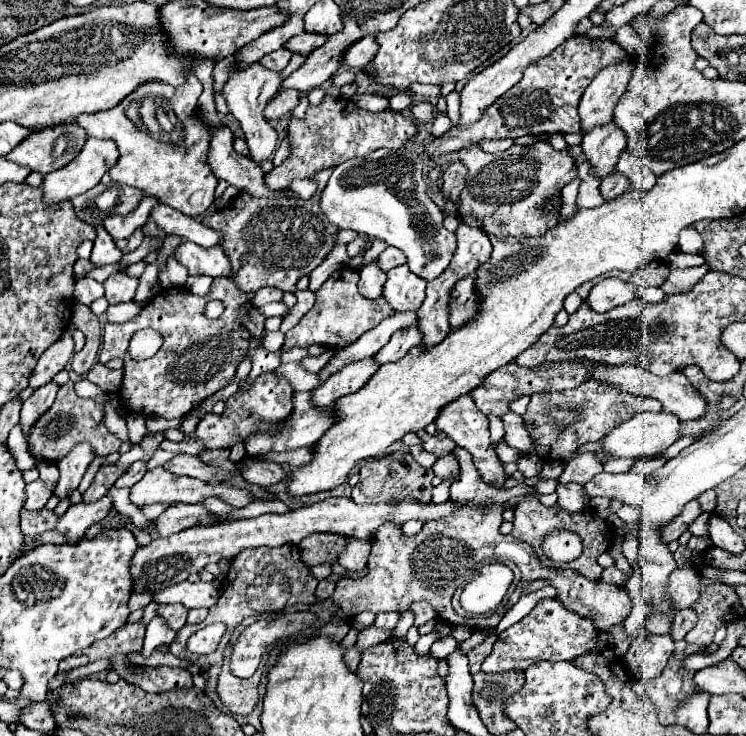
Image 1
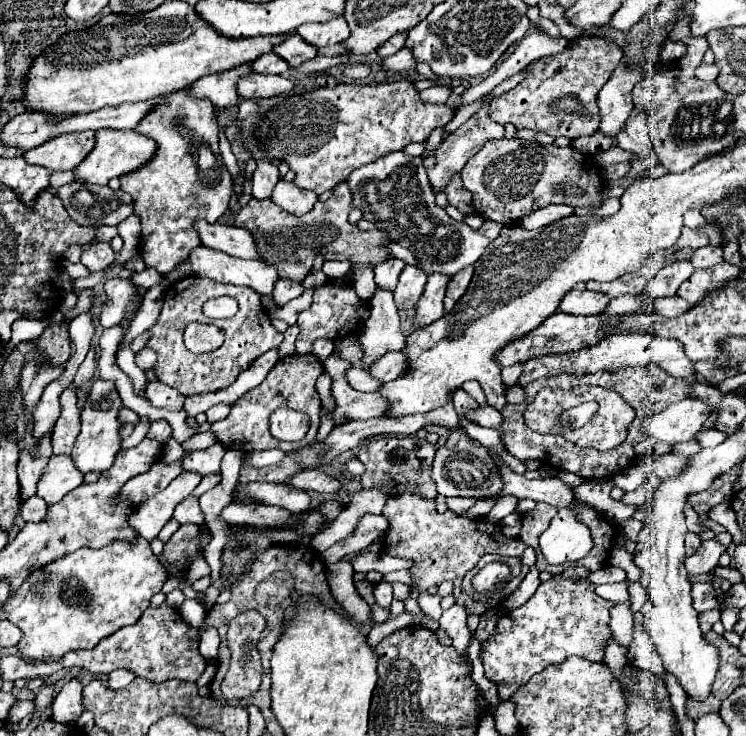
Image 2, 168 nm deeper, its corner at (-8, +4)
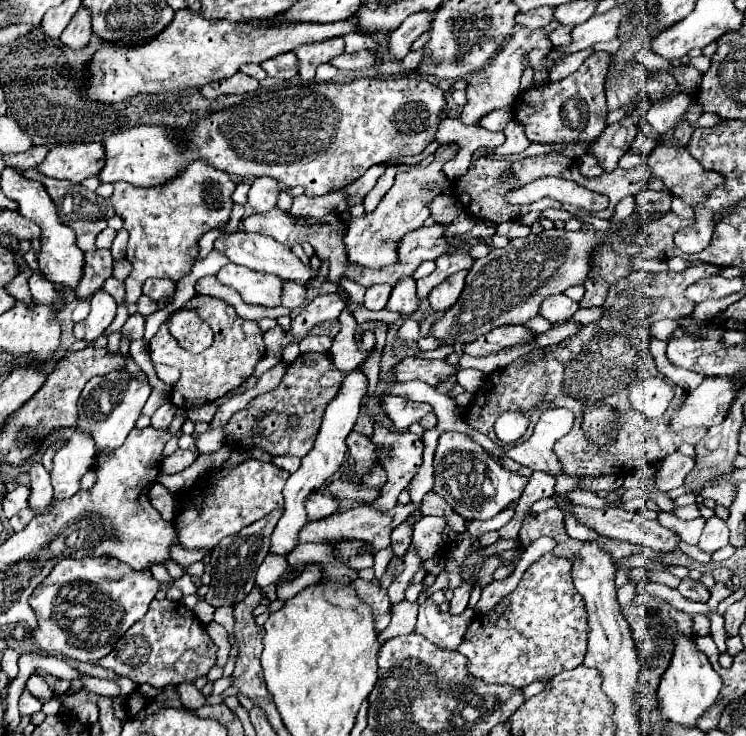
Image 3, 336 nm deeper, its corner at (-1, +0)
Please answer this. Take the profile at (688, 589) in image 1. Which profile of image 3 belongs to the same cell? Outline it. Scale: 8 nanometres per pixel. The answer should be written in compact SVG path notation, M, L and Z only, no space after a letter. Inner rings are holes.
M711 516L705 522L699 548L705 550L705 552L717 552L717 550L721 550L727 544L729 544L729 530L727 530L725 520L721 520L717 516Z

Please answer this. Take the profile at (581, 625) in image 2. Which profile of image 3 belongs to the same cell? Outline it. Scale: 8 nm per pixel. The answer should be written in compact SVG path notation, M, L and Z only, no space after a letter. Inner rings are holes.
M549 552L525 570L517 588L493 610L477 614L457 652L467 656L467 670L486 684L511 684L523 688L531 682L551 680L555 674L577 668L587 652L587 630L587 610L583 610L583 596L571 582L571 562Z

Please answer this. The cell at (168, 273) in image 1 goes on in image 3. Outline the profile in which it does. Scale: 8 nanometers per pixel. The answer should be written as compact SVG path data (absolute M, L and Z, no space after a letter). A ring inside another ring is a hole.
M191 162L183 174L179 174L177 178L173 178L171 182L163 184L163 186L153 186L153 188L135 188L123 182L113 184L115 192L113 192L113 206L115 212L123 218L125 222L125 230L129 232L129 242L127 242L127 254L125 258L131 262L133 270L127 276L125 284L127 284L127 296L125 300L129 302L137 302L137 298L141 296L141 288L143 282L147 278L169 278L173 282L181 280L185 274L191 272L197 256L199 256L199 238L213 230L213 228L221 228L229 222L229 214L233 208L233 192L235 192L235 182L231 180L229 174L219 172L215 168L211 168L205 162Z

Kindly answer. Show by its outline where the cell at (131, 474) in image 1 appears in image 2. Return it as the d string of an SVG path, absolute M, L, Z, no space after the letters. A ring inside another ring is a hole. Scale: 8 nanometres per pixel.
M154 420L154 422L150 422L146 438L152 438L152 440L160 442L162 446L166 446L168 440L172 438L172 426L166 420Z

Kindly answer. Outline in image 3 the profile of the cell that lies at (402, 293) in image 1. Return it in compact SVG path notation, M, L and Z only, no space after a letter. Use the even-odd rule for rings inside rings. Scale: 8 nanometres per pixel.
M403 278L393 288L385 308L391 310L391 312L399 312L401 316L411 316L419 308L419 296L415 294L415 280L413 278Z

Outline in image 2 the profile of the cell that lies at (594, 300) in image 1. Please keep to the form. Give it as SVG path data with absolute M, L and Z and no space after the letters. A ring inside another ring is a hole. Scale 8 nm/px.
M570 290L566 298L560 302L560 312L566 314L580 314L580 316L590 316L590 314L600 314L606 310L610 304L610 296L604 292L594 292L594 290Z

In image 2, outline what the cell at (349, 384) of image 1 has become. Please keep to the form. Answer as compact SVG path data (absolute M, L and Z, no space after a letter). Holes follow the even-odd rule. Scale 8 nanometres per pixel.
M390 352L382 358L378 358L378 362L374 362L374 366L370 366L368 374L372 378L378 378L380 382L390 382L398 376L402 376L406 370L406 358L402 352Z

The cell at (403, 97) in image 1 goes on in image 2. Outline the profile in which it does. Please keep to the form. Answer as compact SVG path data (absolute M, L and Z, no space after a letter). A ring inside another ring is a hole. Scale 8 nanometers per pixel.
M436 85L420 92L418 97L421 101L426 103L445 104L452 93L462 95L464 93L464 86L460 85L454 88L449 88L443 85Z

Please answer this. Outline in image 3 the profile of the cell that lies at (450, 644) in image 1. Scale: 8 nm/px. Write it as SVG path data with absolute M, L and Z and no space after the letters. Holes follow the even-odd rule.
M423 600L415 632L445 650L457 650L473 616L475 616L473 608L465 608L463 614L455 616L449 612L441 612L439 604L435 604L433 600Z

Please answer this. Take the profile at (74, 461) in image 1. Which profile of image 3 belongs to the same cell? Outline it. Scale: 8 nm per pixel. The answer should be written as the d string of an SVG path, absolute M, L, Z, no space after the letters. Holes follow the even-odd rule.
M127 370L111 372L107 376L95 376L87 382L77 402L79 406L77 430L83 430L93 436L97 444L97 452L115 450L125 442L125 438L133 430L149 394L151 394L151 384L147 380L137 380Z

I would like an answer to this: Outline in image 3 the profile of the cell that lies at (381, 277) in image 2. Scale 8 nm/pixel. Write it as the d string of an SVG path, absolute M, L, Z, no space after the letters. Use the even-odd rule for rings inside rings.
M385 284L371 286L371 288L367 288L363 306L367 310L383 310L385 304L387 304L387 300L389 300L389 294L391 294L391 286L385 286Z

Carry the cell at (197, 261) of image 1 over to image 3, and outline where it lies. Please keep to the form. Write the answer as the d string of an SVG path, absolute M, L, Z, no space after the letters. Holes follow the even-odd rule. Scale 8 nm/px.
M227 264L217 274L219 282L235 288L245 304L275 308L281 306L283 284L273 274L261 274L239 264Z

